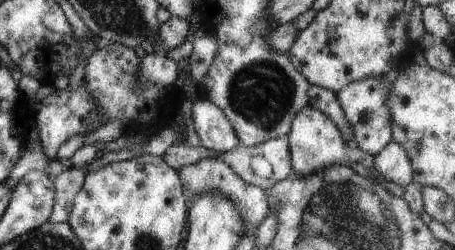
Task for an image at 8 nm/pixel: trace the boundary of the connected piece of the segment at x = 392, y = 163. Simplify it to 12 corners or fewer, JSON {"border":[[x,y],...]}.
{"border":[[394,141],[373,156],[371,168],[403,189],[412,182],[406,151]]}

